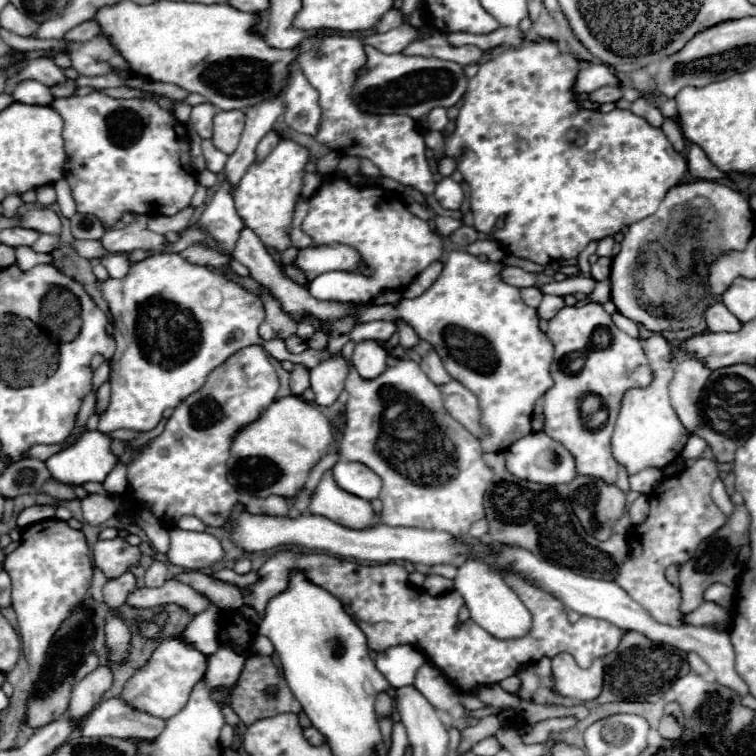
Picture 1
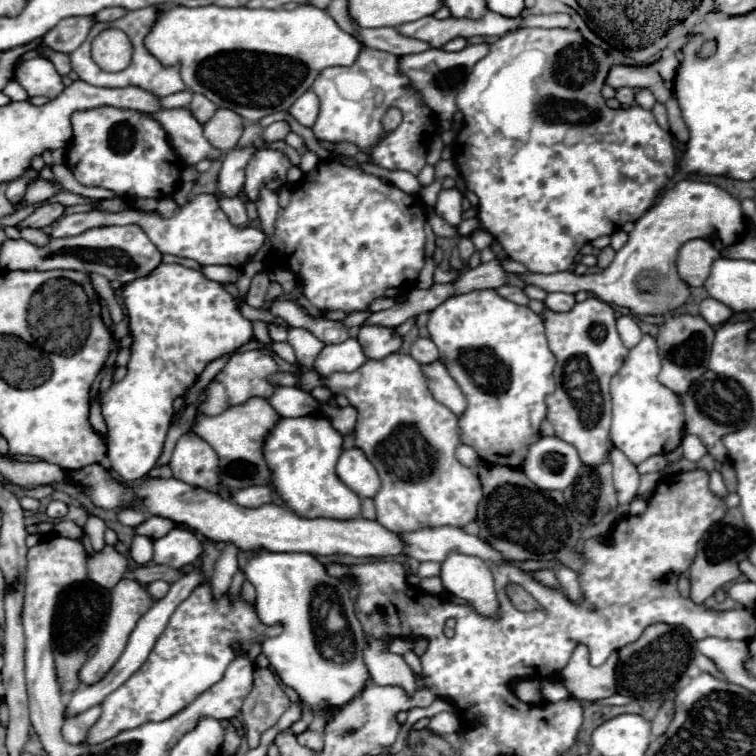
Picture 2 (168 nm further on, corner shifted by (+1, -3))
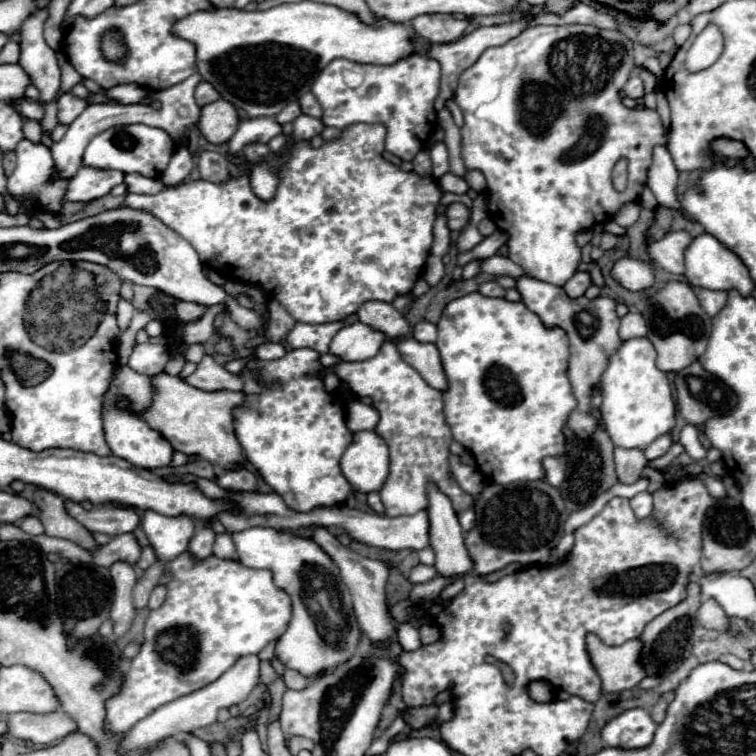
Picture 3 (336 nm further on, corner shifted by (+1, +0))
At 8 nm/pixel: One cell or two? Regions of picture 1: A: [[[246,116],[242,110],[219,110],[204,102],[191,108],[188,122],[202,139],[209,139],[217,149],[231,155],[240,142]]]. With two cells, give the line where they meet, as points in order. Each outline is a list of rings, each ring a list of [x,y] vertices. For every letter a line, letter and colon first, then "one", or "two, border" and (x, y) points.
A: two, border (220, 110), (212, 117), (211, 138)

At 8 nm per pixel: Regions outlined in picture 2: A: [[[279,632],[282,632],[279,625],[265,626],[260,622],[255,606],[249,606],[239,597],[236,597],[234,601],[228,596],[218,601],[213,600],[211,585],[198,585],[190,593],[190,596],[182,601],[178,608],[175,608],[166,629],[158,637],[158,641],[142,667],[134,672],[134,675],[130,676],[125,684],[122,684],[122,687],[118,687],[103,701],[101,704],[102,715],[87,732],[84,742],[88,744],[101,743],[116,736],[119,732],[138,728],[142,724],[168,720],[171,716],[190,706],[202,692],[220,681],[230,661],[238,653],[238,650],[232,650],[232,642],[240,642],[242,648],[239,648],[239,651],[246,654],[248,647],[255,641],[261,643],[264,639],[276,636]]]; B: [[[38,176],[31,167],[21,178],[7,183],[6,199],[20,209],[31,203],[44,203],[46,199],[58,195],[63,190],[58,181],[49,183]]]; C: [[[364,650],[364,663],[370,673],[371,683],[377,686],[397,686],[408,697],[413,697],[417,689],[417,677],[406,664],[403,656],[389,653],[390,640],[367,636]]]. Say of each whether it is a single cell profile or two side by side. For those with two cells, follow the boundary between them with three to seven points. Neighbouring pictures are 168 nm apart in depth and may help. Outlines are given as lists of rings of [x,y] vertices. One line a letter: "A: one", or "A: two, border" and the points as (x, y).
A: one
B: two, border (38, 178), (25, 188), (17, 205)
C: one

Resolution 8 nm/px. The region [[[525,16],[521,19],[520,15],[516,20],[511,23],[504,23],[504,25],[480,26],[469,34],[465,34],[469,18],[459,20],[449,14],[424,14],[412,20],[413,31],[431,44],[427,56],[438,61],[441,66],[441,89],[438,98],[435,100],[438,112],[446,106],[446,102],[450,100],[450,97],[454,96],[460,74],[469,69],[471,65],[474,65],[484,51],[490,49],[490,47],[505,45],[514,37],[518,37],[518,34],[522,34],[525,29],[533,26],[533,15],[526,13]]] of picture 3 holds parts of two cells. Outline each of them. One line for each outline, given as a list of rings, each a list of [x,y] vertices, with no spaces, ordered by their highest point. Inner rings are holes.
[[[526,13],[525,16],[521,19],[520,15],[516,20],[511,23],[504,23],[504,25],[480,26],[474,29],[472,33],[463,34],[463,37],[451,43],[431,44],[427,56],[438,61],[441,66],[441,89],[438,98],[435,100],[438,112],[446,106],[446,102],[450,100],[450,97],[454,96],[460,74],[466,71],[466,69],[469,69],[471,65],[474,65],[484,51],[490,49],[490,47],[505,45],[506,42],[514,39],[514,37],[518,37],[518,34],[522,34],[525,29],[533,26],[533,15]]]
[[[424,14],[415,17],[411,26],[413,31],[430,44],[454,42],[465,34],[469,18],[459,20],[449,14]]]

